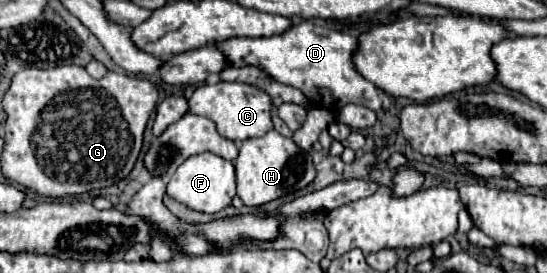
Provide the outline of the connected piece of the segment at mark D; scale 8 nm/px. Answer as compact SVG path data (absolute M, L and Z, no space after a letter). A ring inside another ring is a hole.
M299 19L281 35L271 37L231 37L213 43L221 49L229 67L259 67L269 73L277 83L297 87L309 101L309 107L321 107L327 111L339 111L347 103L363 105L373 111L387 109L391 97L377 89L373 83L363 79L351 61L357 49L357 37L339 29L329 29L315 23L315 19Z

